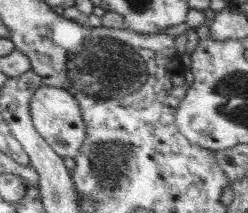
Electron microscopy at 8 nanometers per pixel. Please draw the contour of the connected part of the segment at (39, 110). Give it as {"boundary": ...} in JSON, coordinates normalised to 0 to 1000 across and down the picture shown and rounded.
{"boundary":[[[169,394],[165,418],[153,418],[121,479],[121,531],[161,634],[218,695],[218,709],[234,714],[234,728],[294,746],[323,728],[359,615],[347,610],[327,488],[315,484],[294,432],[266,427],[266,413]]]}

